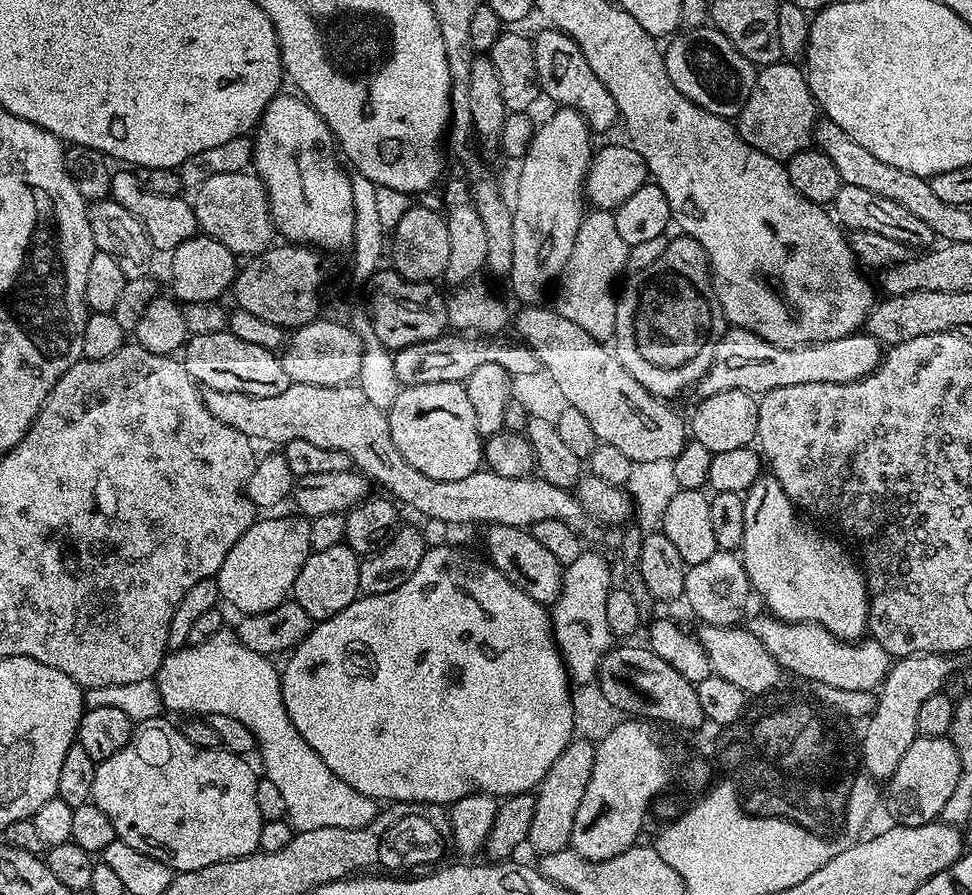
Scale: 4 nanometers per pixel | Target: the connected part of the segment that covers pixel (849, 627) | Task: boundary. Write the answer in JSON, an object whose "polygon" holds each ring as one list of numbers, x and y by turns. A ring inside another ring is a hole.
{"polygon":[[761,474,755,482,748,488,744,496,744,509,746,510,746,534,744,535,744,543,742,545,742,559,744,569,748,575,748,580,752,583,753,593,757,597,761,596,764,599,764,604,769,613,775,616,778,620,787,620,790,624,821,624,830,634,834,634,840,640,856,642,868,632,868,585,864,578,861,565,855,564,852,561,852,556,839,544,836,540,831,540,828,536,823,536,818,529,815,528,815,523,809,522,798,511,796,505,790,502,790,498,786,494,786,490,782,490,779,482,770,474]]}

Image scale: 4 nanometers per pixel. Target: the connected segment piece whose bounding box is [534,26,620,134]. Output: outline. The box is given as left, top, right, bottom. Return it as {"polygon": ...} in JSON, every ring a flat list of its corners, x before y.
{"polygon":[[551,26,545,27,545,32,535,33,534,43,536,53,534,62,538,70,538,82,541,93,553,100,553,105,562,108,572,108,582,114,593,133,608,132,612,127,617,127,620,111,606,86,598,82,594,70,586,62,582,50,571,40,565,32]]}

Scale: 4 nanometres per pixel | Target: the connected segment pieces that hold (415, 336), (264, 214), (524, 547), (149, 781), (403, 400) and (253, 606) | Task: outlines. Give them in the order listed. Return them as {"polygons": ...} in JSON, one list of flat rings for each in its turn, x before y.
{"polygons":[[[378,270,366,285,368,302,366,309,374,326,374,332,384,343,385,349,399,350,418,342,433,340,449,331,448,301,435,283,426,280,408,280,395,270]],[[251,171,214,174,214,178,206,178,206,182,195,189,193,196,196,197,191,197,190,203,196,215,197,229,203,235,222,242,222,246,236,254,256,256,273,247,274,225,268,195,264,183]],[[489,524,485,532,488,532,484,536,488,563,493,564,506,578,510,578,510,582,514,582,518,590,530,594,534,602,545,606,555,604,564,585,562,566,558,558,554,558,554,554,550,554,550,550,546,550,546,546,542,546,542,542,538,542,536,536,529,534,523,528]],[[157,718,137,723,132,729,130,742,126,746,122,746,122,750,118,750,118,754,114,754,114,758,106,758,97,763,91,803,96,804,98,810,102,810,102,814,106,814,106,818,110,818,116,831,116,839,126,842,126,846,134,846,134,850,142,850,142,854,150,854,150,858,158,858,158,862,166,862,166,866,170,866,173,873,199,870,202,866,242,859,256,852,260,847,258,834,262,823,258,810,258,798,255,797,255,786,258,779,257,769,255,772,247,764,249,761,245,757,236,756,223,747,199,748,194,746,194,742,187,740,179,727,176,729,170,721,164,719]],[[430,382,429,384,409,384,399,389,396,397,391,397,387,409,390,422,390,438,394,438,394,446,426,478,435,480,457,480,466,478,466,474,474,474,482,468,482,437,478,434,478,421,474,418,474,410,470,407,470,398,466,398,466,390,460,382]],[[294,516,261,517,253,521,226,554,215,582,221,599,240,611,241,615,265,613,289,599,294,581,311,552,310,522,305,517]]]}

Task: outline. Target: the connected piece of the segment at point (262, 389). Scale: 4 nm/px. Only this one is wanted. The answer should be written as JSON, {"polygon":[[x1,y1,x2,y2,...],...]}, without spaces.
{"polygon":[[227,330,191,337,182,349,182,363,197,385,214,390,238,390,258,398,271,398,273,394,282,394,282,390,289,386,276,352,254,346,251,342,242,342,242,338,234,338,234,334]]}

